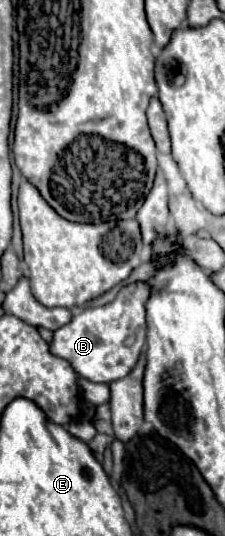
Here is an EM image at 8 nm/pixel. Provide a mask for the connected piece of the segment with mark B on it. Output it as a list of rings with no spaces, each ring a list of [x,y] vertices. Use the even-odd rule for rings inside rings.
[[[133,282],[123,286],[115,300],[99,306],[99,308],[85,308],[77,312],[71,322],[57,328],[53,332],[53,340],[49,344],[51,354],[67,360],[73,370],[91,382],[115,382],[125,378],[145,346],[147,336],[147,300],[153,296],[153,286],[147,282]]]

